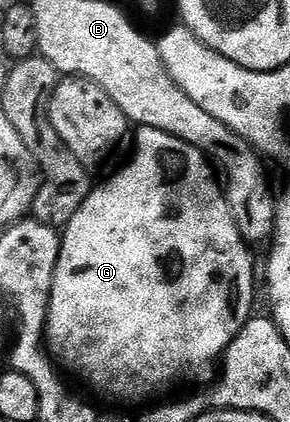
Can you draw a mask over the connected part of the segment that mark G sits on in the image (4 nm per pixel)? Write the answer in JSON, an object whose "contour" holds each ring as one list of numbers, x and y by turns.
{"contour":[[137,127,133,142,135,150,130,162,102,186,96,189,93,187,72,221,63,229,60,253,52,279,52,293,48,299,46,329,46,348,53,361,65,373,73,372,90,391,97,392,102,399,113,400,116,404,128,404,131,400,144,400,147,396,156,396,179,380,202,379,212,367,217,367,232,339,248,323,254,312,252,303,256,300,251,249,241,238,233,215,230,214,229,204,224,198,223,189,214,178,214,181,210,179,212,172,204,152,166,134,165,131,153,128]]}

